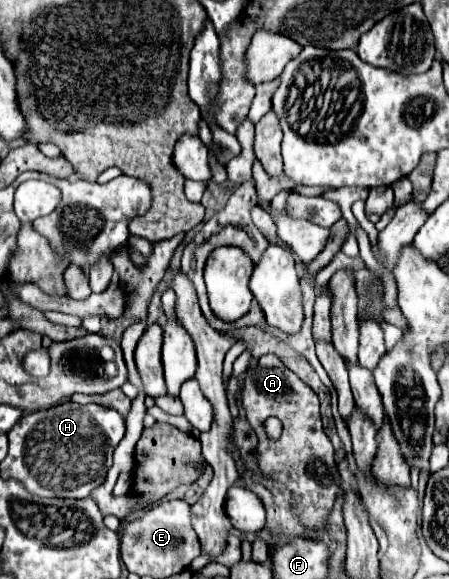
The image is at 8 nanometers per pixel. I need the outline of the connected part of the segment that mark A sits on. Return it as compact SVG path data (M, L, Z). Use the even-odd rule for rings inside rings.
M264 355L242 379L242 407L258 435L260 471L292 491L292 511L308 529L320 529L328 519L340 493L340 473L334 463L334 447L322 429L318 395L294 375L276 355ZM278 417L284 425L282 437L270 441L262 429L264 419Z

